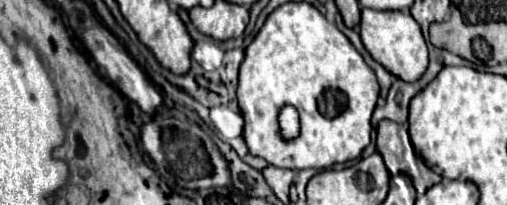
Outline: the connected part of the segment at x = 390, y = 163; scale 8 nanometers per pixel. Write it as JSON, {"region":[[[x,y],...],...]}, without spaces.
{"region":[[[383,120],[377,126],[377,152],[383,156],[385,166],[393,176],[397,172],[407,172],[405,160],[403,160],[403,144],[397,132],[397,124],[391,120]]]}

